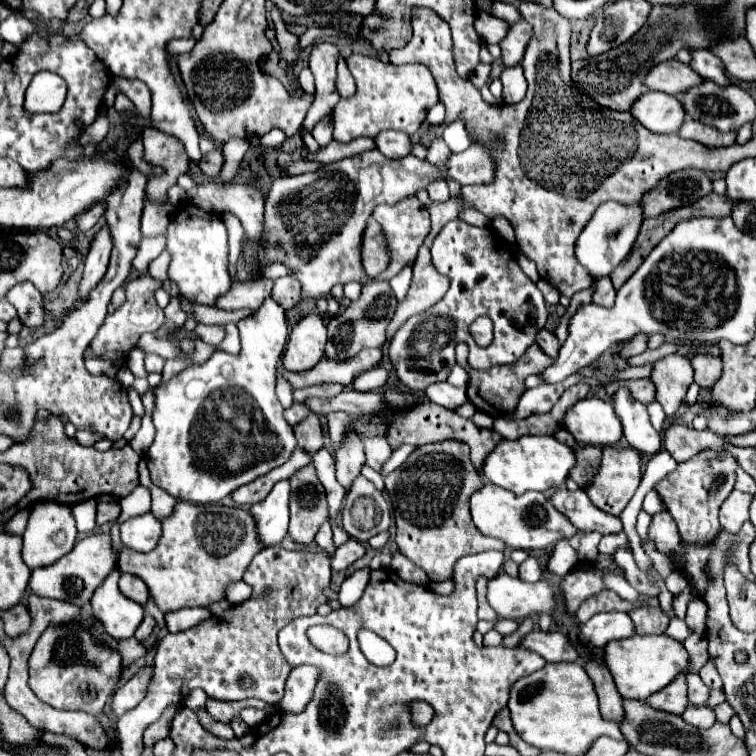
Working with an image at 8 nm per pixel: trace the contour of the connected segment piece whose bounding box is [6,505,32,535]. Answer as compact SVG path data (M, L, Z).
M32 505L20 509L8 523L6 523L6 533L12 533L12 535L22 535L24 533L24 527L28 523L28 515L30 515Z

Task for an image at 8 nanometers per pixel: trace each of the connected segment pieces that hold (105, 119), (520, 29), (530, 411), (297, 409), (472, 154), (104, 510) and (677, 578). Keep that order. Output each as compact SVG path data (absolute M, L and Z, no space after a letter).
M107 112L98 116L96 121L84 131L80 138L80 144L85 145L86 143L95 142L101 143L107 136L109 131L109 117Z
M518 21L518 23L510 25L506 39L500 43L502 61L506 67L514 67L522 61L522 55L528 47L528 39L532 39L532 27L528 27L528 23Z
M580 373L576 375L570 375L566 377L564 381L556 383L556 385L540 385L540 387L534 387L534 389L528 389L520 403L518 403L518 409L514 415L508 415L512 419L522 419L522 417L528 417L528 415L534 415L534 413L546 413L552 405L556 405L556 401L560 399L560 395L570 387L574 385L576 381L580 379Z
M294 403L290 409L286 409L286 411L284 411L284 417L286 417L286 421L294 427L296 423L304 421L310 413L312 413L312 411L310 411L306 405L296 405L296 403Z
M472 141L464 153L452 153L446 163L448 179L466 185L488 185L494 179L496 159L492 159L492 149L484 143Z
M100 501L98 507L96 507L96 525L104 525L104 523L110 523L110 521L116 521L120 515L120 505L116 503L104 503Z
M670 573L668 577L666 577L666 587L668 587L668 591L674 595L674 597L678 597L686 587L688 587L688 583L686 583L686 579L680 575L680 573Z

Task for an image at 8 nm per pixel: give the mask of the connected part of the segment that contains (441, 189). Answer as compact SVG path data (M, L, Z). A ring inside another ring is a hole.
M434 181L434 183L428 187L428 195L430 195L432 201L448 201L448 199L450 199L448 183L444 183L444 181Z

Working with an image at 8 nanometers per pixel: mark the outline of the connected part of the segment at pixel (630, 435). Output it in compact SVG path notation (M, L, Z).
M620 387L614 391L612 395L612 403L616 409L616 415L622 421L624 427L624 437L626 441L636 447L640 451L642 445L642 455L650 457L654 453L660 451L662 445L662 435L652 427L646 405L644 403L636 403L636 399L632 399L628 387Z

